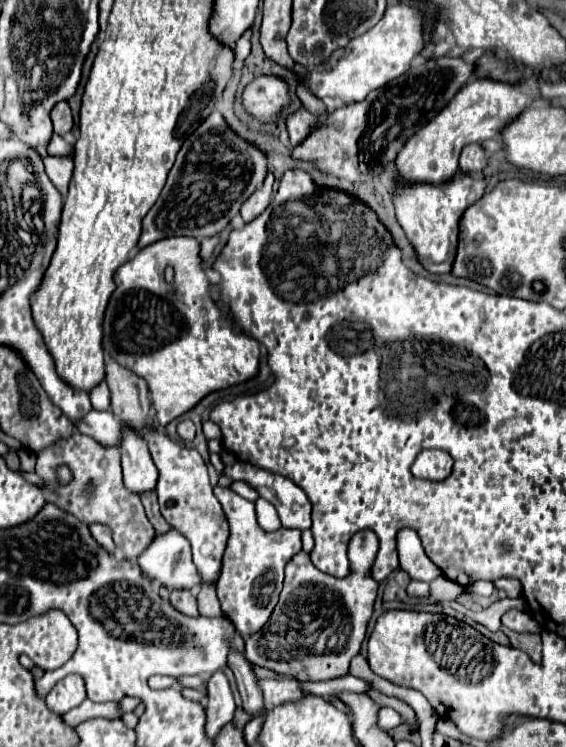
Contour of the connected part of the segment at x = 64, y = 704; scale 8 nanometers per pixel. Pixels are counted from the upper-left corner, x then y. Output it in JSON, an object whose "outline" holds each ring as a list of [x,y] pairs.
{"outline":[[[69,674],[63,680],[59,680],[53,686],[53,690],[47,694],[47,706],[57,714],[65,714],[71,708],[79,706],[85,698],[87,692],[85,692],[83,678],[77,674]]]}

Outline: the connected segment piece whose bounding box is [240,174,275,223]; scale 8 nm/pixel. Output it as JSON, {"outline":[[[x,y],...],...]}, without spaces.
{"outline":[[[267,174],[265,182],[263,182],[263,188],[255,190],[253,196],[243,203],[240,215],[246,223],[251,222],[253,218],[257,218],[269,206],[271,198],[273,198],[273,182],[275,182],[275,176]]]}

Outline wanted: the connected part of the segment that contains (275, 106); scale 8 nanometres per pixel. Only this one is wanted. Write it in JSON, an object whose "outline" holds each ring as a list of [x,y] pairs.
{"outline":[[[261,76],[243,92],[245,108],[261,122],[277,120],[279,112],[289,104],[287,84],[275,76]]]}

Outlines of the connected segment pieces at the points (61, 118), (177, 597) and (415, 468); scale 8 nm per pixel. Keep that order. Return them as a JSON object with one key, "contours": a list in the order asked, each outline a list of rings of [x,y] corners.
{"contours":[[[[57,102],[55,108],[51,110],[51,120],[53,120],[53,130],[57,130],[57,134],[67,134],[73,128],[73,116],[69,104]]],[[[171,590],[169,598],[171,598],[171,602],[173,602],[173,606],[177,610],[183,610],[189,616],[197,616],[199,614],[197,598],[195,598],[195,594],[191,590]]],[[[423,450],[411,466],[411,474],[425,480],[445,480],[451,470],[453,458],[449,458],[449,454],[443,450]]]]}

